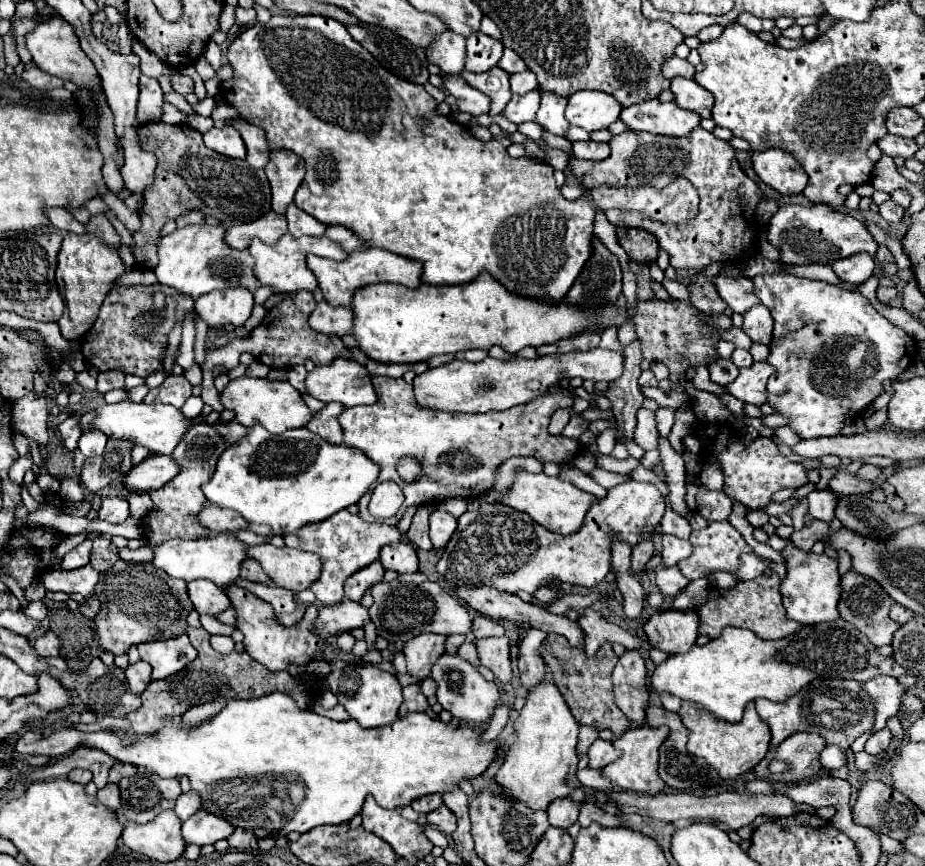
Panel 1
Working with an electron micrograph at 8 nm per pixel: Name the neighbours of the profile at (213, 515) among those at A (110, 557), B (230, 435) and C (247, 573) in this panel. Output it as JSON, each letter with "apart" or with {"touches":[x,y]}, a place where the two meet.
{"A":"apart","B":"apart","C":"apart"}

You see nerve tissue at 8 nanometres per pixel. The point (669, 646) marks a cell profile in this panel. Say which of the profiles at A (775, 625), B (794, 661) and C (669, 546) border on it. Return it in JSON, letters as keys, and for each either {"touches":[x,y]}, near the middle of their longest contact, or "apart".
{"A":{"touches":[699,621]},"B":{"touches":[683,652]},"C":"apart"}

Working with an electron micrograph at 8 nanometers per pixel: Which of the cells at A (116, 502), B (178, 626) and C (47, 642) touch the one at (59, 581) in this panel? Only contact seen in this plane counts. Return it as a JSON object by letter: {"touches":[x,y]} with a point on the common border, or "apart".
{"A":"apart","B":{"touches":[96,583]},"C":"apart"}

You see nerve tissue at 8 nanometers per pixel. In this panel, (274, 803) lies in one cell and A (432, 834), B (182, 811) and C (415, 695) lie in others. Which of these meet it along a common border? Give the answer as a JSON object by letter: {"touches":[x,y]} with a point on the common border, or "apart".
{"A":"apart","B":{"touches":[198,796]},"C":{"touches":[417,711]}}

